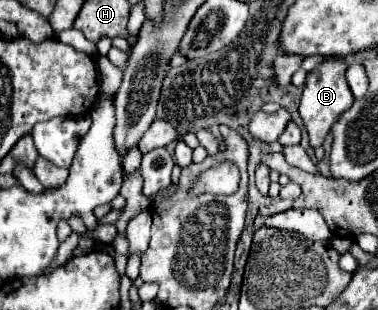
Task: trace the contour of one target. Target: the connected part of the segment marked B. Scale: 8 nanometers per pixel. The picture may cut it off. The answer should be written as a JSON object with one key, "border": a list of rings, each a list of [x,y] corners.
{"border":[[[324,60],[318,64],[316,70],[308,72],[306,76],[306,84],[304,84],[304,94],[302,94],[302,102],[300,102],[300,116],[306,124],[308,136],[310,136],[310,146],[318,148],[324,140],[324,136],[330,132],[332,124],[338,120],[338,116],[348,110],[354,102],[354,96],[350,92],[350,86],[346,82],[346,68],[348,64],[344,60]]]}

